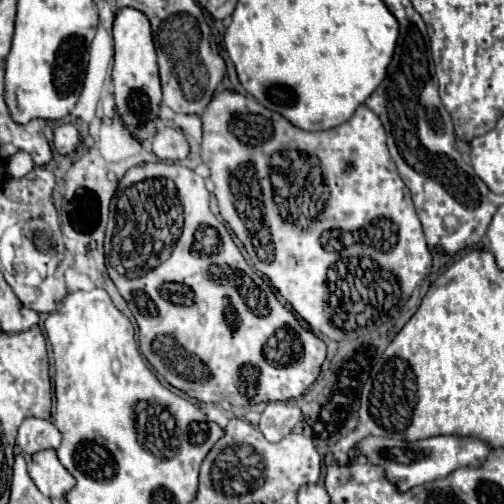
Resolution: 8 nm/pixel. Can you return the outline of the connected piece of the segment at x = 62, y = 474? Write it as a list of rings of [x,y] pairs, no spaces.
[[[55,450],[37,452],[29,464],[29,476],[35,486],[49,498],[61,498],[75,486],[75,478],[55,456]]]

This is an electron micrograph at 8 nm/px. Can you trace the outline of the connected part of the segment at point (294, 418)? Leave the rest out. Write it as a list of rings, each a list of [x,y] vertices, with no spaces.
[[[271,402],[261,412],[259,430],[269,442],[279,442],[295,428],[301,416],[303,416],[301,408],[295,406],[293,402]]]

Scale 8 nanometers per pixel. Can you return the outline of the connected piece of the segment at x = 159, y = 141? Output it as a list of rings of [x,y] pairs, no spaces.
[[[163,128],[151,140],[153,152],[161,160],[183,162],[189,156],[189,144],[179,128]]]

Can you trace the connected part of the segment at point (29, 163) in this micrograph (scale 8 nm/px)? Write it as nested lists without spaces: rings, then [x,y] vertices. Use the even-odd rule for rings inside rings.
[[[17,152],[5,162],[5,174],[11,178],[23,178],[33,170],[33,166],[35,164],[27,152]]]

